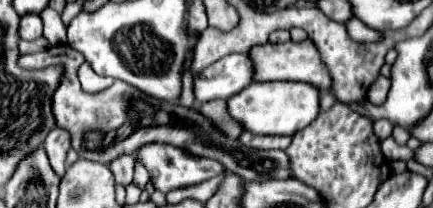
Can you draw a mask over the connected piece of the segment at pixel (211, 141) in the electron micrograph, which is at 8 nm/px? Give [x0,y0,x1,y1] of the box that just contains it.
[18,44,290,180]

